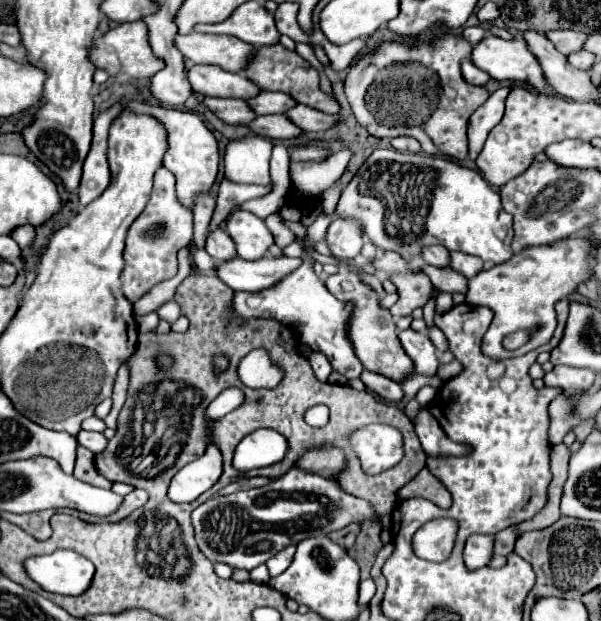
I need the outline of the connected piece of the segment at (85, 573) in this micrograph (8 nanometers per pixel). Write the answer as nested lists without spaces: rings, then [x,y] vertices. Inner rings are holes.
[[[56,550],[52,554],[31,557],[24,562],[27,574],[46,592],[80,596],[88,590],[94,576],[94,564],[72,550]]]

